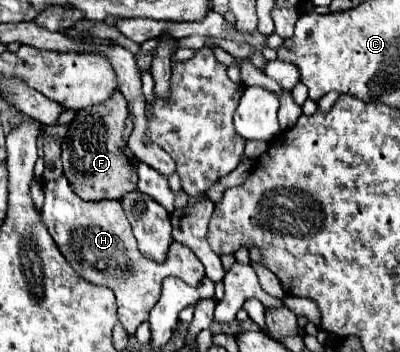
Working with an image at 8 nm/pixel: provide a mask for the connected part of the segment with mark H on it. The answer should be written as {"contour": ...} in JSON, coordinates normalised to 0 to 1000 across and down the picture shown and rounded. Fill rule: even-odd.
{"contour":[[[163,500],[113,523],[113,580],[103,614],[178,761],[218,801],[268,813],[288,830],[298,915],[318,949],[338,949],[343,926],[373,903],[373,881],[398,852],[403,801],[413,784],[453,790],[473,813],[493,813],[513,784],[508,750],[453,688],[428,693],[428,710],[418,716],[418,733],[408,744],[378,744],[348,716],[330,648],[318,636],[318,614],[298,574],[213,574],[178,540]]]}

